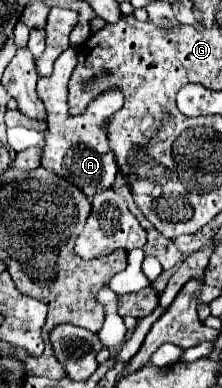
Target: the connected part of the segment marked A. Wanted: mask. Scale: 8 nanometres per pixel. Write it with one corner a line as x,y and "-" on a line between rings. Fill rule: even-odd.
71,45
55,61
53,73
49,77
40,77
37,82
37,95
41,97
49,115
41,165
57,175
61,173
91,199
97,191
109,189
117,175
115,155
107,141
107,121
123,107
123,95
119,91
107,91
101,95
101,101
90,103
83,115
71,116
68,112
67,87
77,65
77,55
77,46

